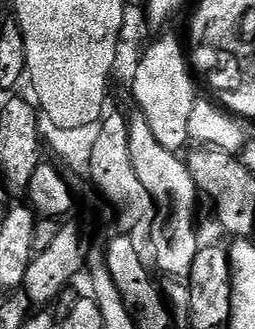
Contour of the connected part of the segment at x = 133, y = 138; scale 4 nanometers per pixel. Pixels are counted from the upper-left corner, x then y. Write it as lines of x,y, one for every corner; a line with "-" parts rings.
134,109
132,113
129,112
128,118
128,146
132,166
136,168
136,177
140,177
140,185
148,189
148,197
154,203
152,218
149,220
150,247
154,250
154,259
163,271
163,276
189,276
192,261
196,261
200,246
197,211
200,192
192,181
187,160
179,152
164,149
156,141
144,113

